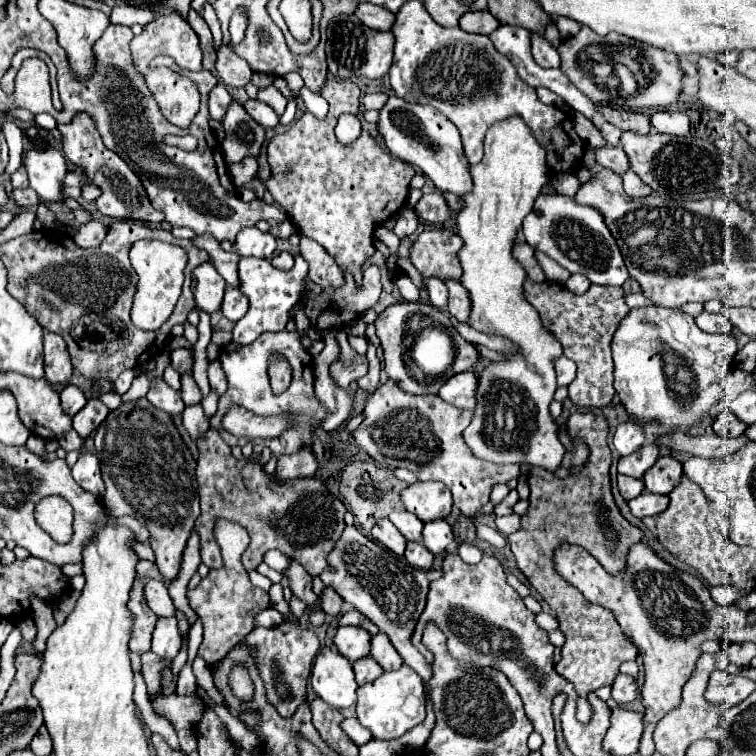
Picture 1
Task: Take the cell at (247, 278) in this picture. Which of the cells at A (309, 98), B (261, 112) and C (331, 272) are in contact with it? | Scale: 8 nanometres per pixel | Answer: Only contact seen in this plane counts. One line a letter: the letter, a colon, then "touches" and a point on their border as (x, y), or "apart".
A: apart
B: apart
C: touches (307, 263)

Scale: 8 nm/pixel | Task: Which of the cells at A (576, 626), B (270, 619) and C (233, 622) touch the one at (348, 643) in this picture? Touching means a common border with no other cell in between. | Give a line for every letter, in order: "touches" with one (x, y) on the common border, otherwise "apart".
A: apart
B: apart
C: apart

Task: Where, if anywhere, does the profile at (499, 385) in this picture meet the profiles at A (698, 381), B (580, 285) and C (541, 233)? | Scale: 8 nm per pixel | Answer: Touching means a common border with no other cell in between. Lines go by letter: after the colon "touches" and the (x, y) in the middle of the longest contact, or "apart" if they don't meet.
A: apart
B: apart
C: touches (530, 211)

